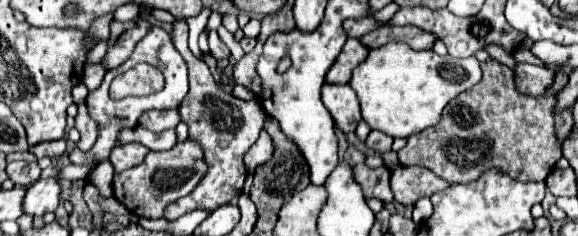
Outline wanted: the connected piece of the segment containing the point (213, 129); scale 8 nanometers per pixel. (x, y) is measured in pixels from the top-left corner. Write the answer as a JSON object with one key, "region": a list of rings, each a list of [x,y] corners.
{"region":[[[184,21],[174,23],[172,41],[174,41],[174,47],[180,51],[180,55],[184,57],[184,61],[188,63],[188,75],[190,75],[190,91],[180,105],[180,117],[188,125],[188,139],[196,141],[202,147],[208,171],[190,195],[166,207],[164,211],[166,219],[178,219],[180,215],[196,211],[196,209],[214,211],[222,205],[228,205],[232,199],[236,199],[242,193],[242,185],[246,179],[244,153],[256,143],[258,133],[264,127],[264,117],[266,117],[258,99],[252,99],[252,101],[236,99],[214,81],[208,65],[202,59],[192,55],[188,47],[188,25]]]}

